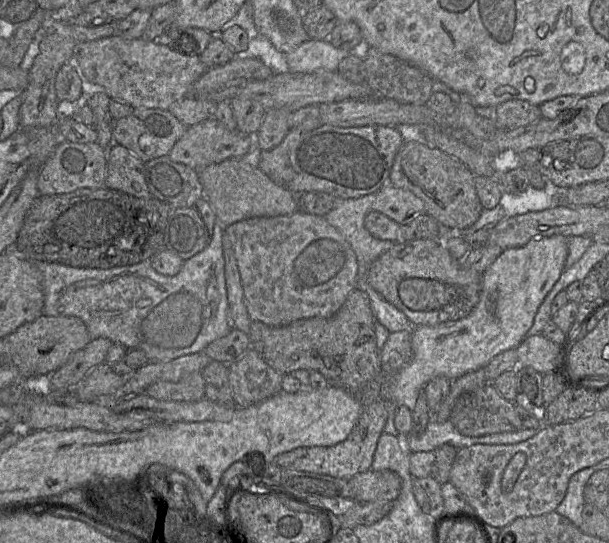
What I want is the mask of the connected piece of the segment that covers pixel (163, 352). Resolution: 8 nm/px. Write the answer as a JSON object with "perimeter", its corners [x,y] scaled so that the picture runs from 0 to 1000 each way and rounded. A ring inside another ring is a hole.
{"perimeter":[[[353,411],[348,440],[338,457],[302,481],[297,497],[286,508],[269,508],[258,503],[251,495],[246,479],[233,481],[218,488],[194,490],[179,495],[125,494],[99,484],[53,481],[54,488],[69,506],[74,547],[69,580],[87,584],[128,584],[140,595],[149,624],[169,621],[179,624],[184,628],[184,632],[200,634],[207,641],[228,641],[238,648],[243,667],[269,667],[292,659],[296,656],[333,646],[346,630],[371,619],[381,606],[381,597],[376,584],[376,564],[369,517],[369,479],[365,455],[366,420],[369,418],[365,418],[360,411]]]}

